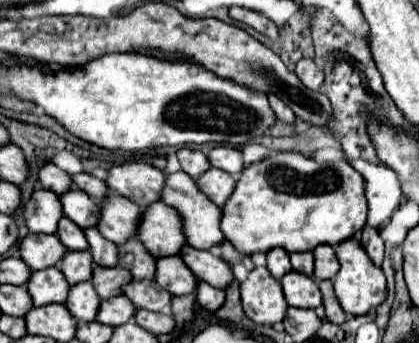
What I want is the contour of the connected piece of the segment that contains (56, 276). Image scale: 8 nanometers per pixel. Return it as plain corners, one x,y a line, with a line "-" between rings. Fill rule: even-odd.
57,267
33,271
27,283
27,289
31,293
35,307
43,307
49,303
65,303
69,295
69,283

